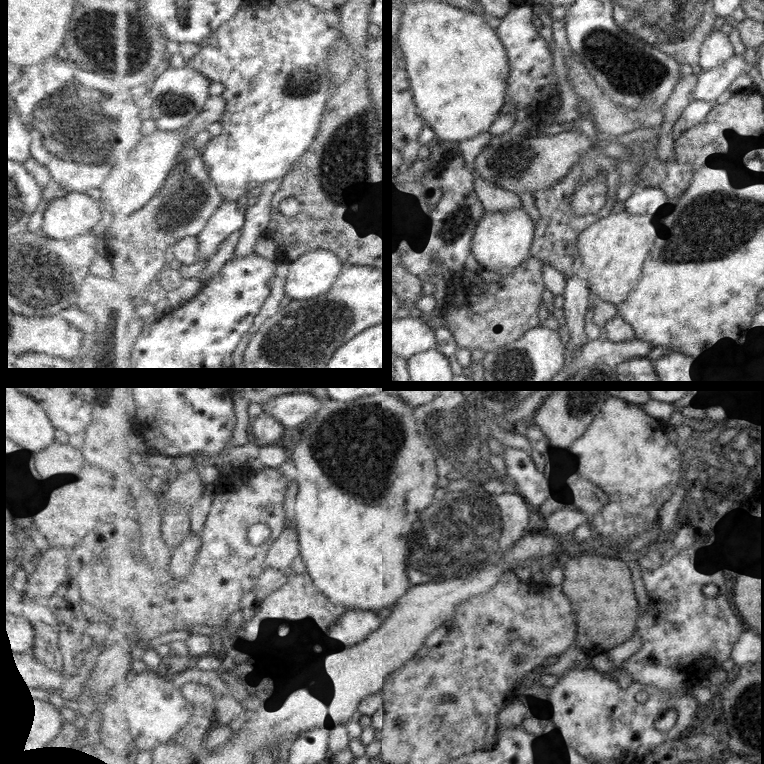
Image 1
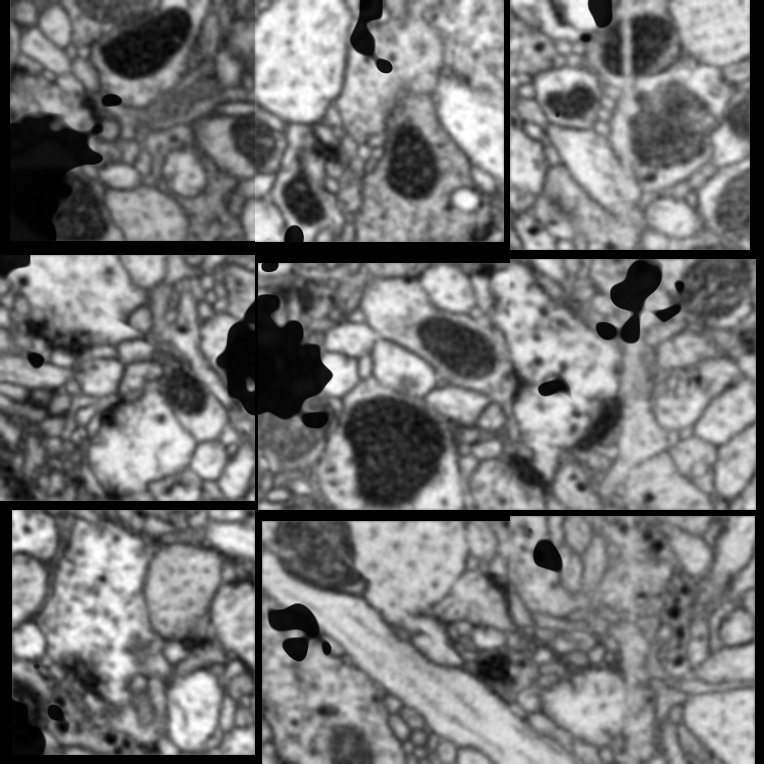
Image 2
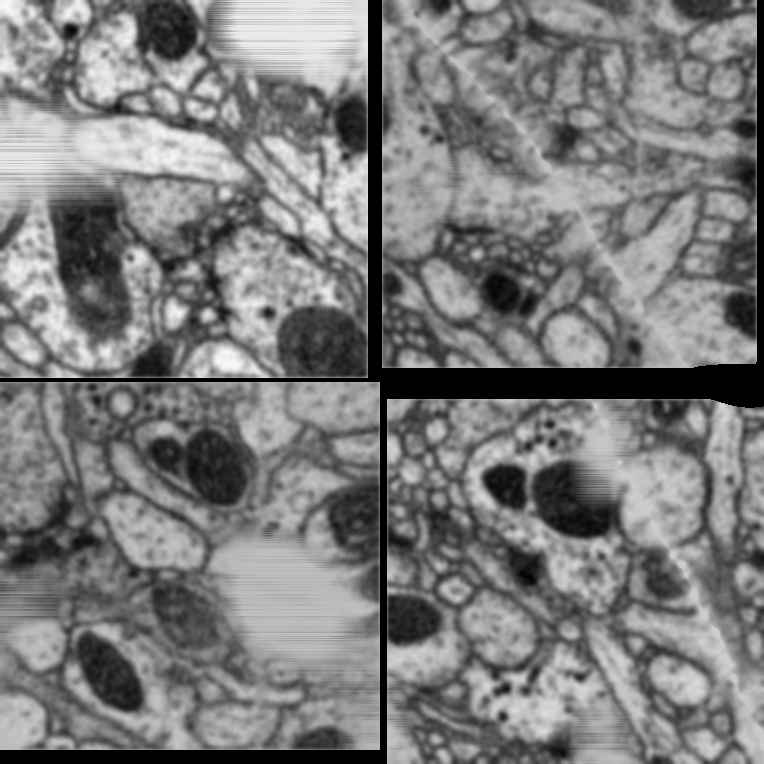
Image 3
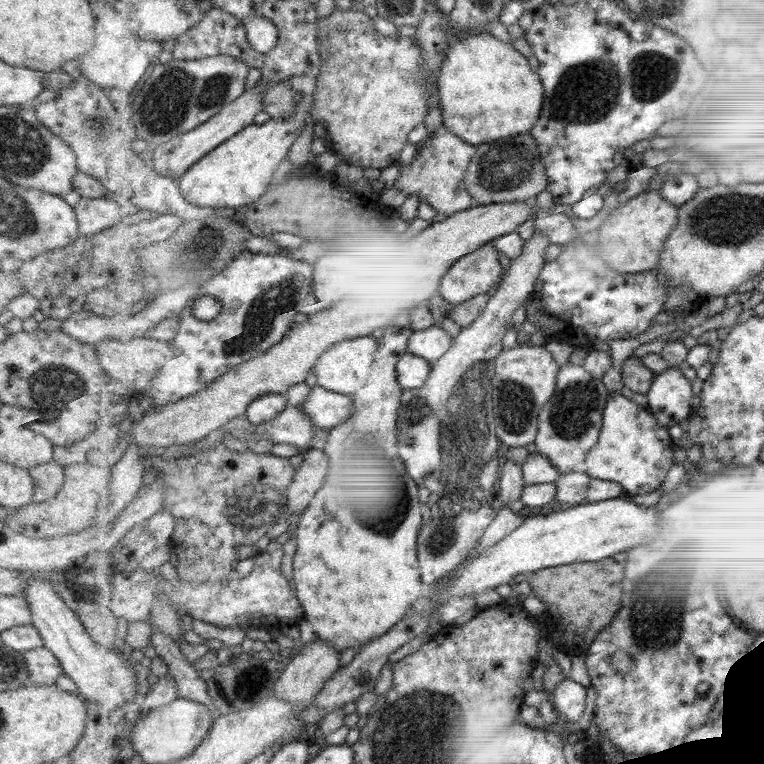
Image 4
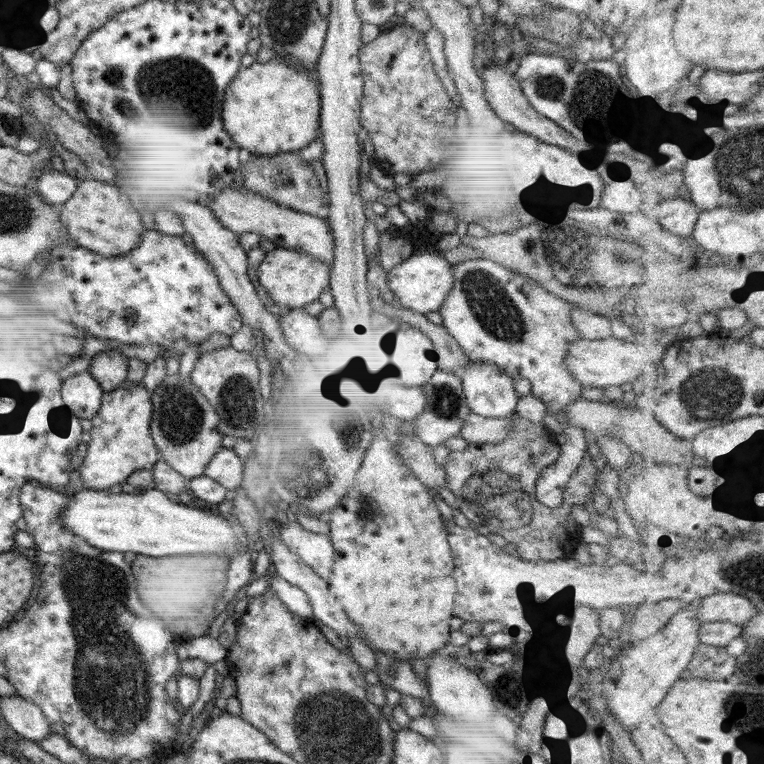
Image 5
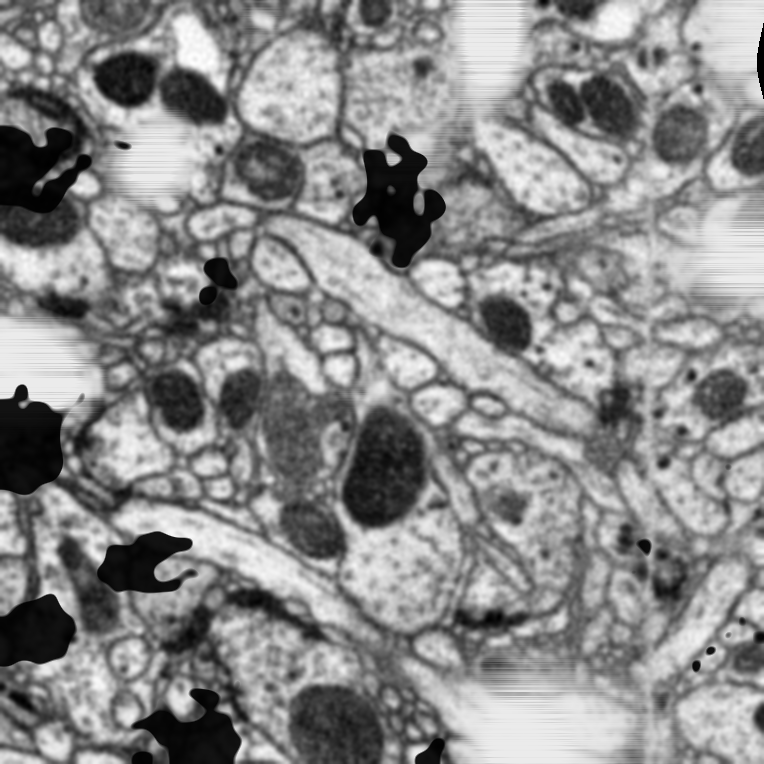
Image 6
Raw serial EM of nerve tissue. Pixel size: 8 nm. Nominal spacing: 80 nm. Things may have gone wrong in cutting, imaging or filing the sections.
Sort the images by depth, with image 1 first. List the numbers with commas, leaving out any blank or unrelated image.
1, 2, 6, 4, 3, 5

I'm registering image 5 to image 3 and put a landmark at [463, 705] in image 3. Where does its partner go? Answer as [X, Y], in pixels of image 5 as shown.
[73, 300]

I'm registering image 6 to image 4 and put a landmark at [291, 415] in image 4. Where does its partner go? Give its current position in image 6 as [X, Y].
[462, 410]

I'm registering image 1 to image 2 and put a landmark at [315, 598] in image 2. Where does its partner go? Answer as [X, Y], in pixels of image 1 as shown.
[460, 587]

